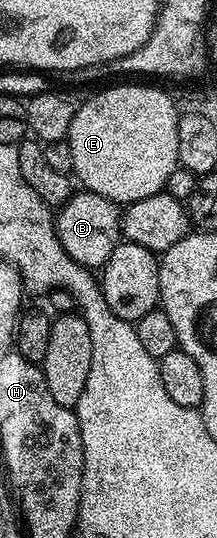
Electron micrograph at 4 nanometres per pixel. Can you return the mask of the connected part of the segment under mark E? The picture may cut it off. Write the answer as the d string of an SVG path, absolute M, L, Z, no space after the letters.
M125 83L91 96L74 110L67 136L76 182L118 205L162 194L167 177L179 165L178 114L172 97L157 87Z

